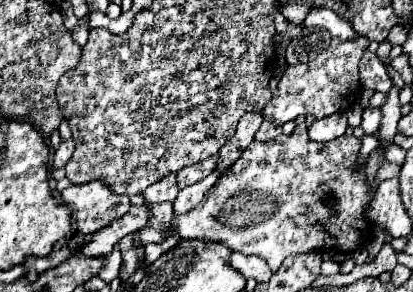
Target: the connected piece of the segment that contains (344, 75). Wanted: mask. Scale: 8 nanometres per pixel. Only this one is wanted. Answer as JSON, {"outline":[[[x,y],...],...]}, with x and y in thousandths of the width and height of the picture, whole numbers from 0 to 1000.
{"outline":[[[867,123],[843,144],[809,130],[804,151],[760,212],[697,226],[678,267],[668,322],[634,377],[639,411],[654,411],[659,425],[678,432],[697,411],[717,411],[731,390],[785,404],[809,384],[847,370],[872,322],[867,205],[886,164],[891,164],[891,137],[881,123]]]}

